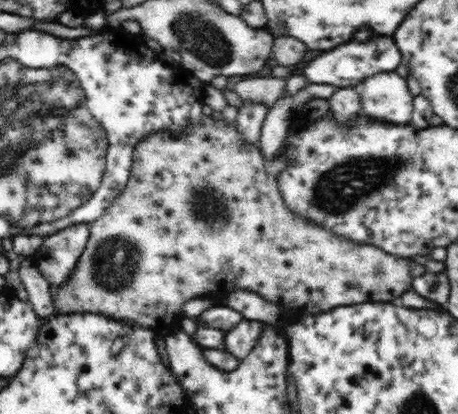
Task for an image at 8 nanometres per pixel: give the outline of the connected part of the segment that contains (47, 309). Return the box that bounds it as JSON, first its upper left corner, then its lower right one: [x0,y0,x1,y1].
[19,257,57,319]

